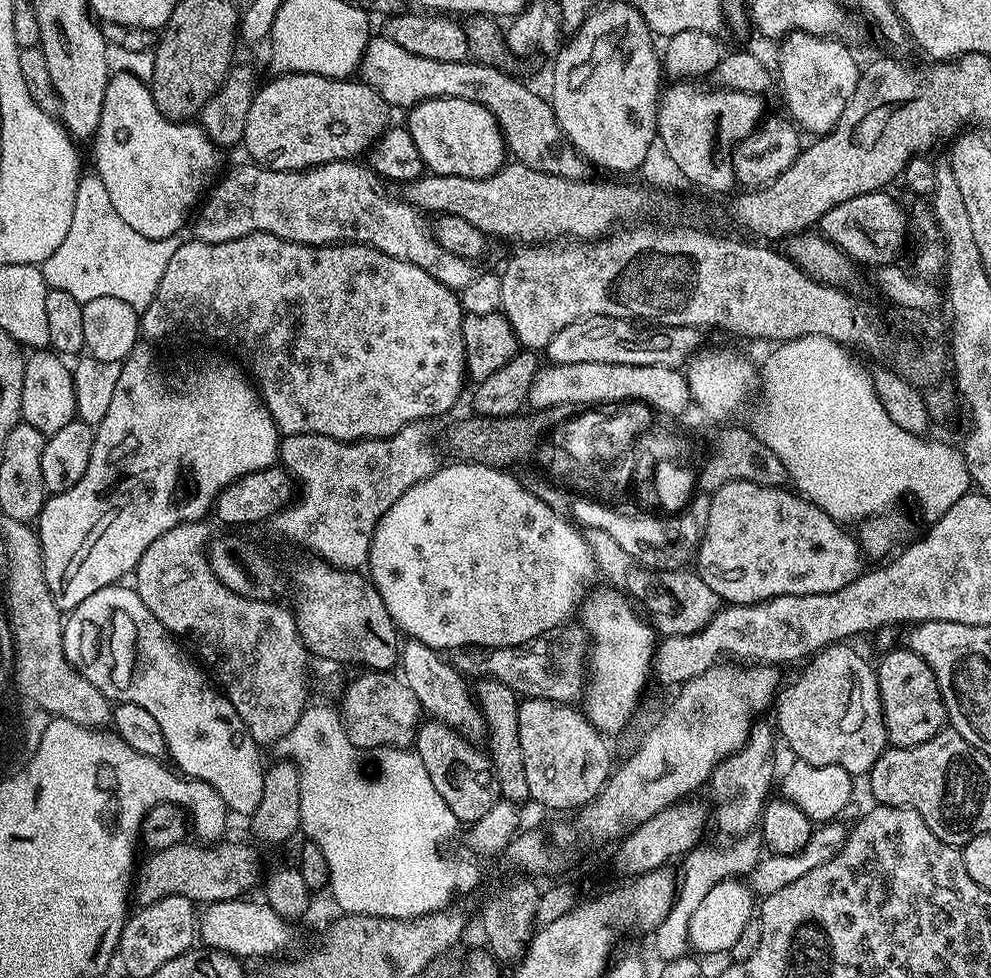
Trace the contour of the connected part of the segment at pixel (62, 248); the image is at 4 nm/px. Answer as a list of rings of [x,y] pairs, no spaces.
[[[89,174],[89,176],[81,177],[79,182],[75,194],[74,215],[66,238],[62,240],[62,245],[58,246],[58,250],[44,261],[42,271],[49,289],[69,293],[80,303],[93,301],[95,298],[114,297],[126,302],[138,314],[142,314],[154,300],[158,283],[161,282],[162,275],[166,272],[167,263],[173,258],[175,250],[178,250],[181,243],[179,235],[168,239],[148,239],[145,235],[131,229],[115,209],[113,199],[110,198],[109,191],[106,190],[100,177]]]

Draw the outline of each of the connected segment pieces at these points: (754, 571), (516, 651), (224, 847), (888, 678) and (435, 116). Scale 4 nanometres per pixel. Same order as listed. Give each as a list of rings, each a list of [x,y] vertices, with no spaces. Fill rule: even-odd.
[[[730,481],[728,485],[722,486],[717,492],[711,493],[710,500],[712,500],[712,505],[708,508],[708,520],[706,516],[706,523],[702,528],[700,547],[694,557],[694,568],[702,578],[702,582],[706,582],[706,586],[710,586],[710,590],[714,590],[714,594],[718,594],[721,601],[728,604],[757,604],[763,600],[773,600],[779,596],[830,594],[834,590],[842,590],[842,586],[854,582],[861,572],[865,571],[866,564],[864,563],[866,560],[861,553],[857,537],[853,533],[851,536],[850,533],[843,532],[840,529],[843,527],[837,521],[832,520],[830,514],[826,514],[821,508],[814,506],[803,496],[787,487],[771,488],[770,486],[756,485],[750,481]]]
[[[569,622],[518,646],[455,649],[450,663],[465,678],[497,680],[502,682],[502,686],[510,686],[517,697],[533,696],[575,705],[586,691],[586,677],[590,672],[590,641],[583,628]]]
[[[185,842],[178,846],[166,846],[166,850],[151,853],[147,857],[149,860],[139,865],[134,876],[135,903],[145,908],[162,898],[181,896],[197,905],[207,906],[223,900],[247,897],[251,893],[248,891],[256,883],[257,887],[262,880],[260,856],[248,844],[224,843],[215,842],[201,846],[196,842]]]
[[[893,647],[875,665],[876,681],[880,687],[880,701],[888,743],[893,748],[918,746],[944,731],[948,711],[940,693],[934,670],[911,648]]]
[[[434,98],[414,105],[407,116],[407,130],[418,145],[418,154],[422,154],[422,162],[429,173],[486,178],[504,167],[504,134],[486,106],[478,106],[478,102],[466,102],[462,98]]]

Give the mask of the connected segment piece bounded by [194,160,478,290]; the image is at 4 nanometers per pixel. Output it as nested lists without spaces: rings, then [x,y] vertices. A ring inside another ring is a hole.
[[[332,160],[328,164],[317,164],[315,168],[305,168],[302,172],[275,172],[261,168],[255,162],[247,163],[230,169],[228,173],[225,171],[215,187],[207,193],[194,216],[195,239],[202,242],[230,242],[246,234],[265,232],[274,234],[280,240],[299,244],[370,244],[382,250],[382,254],[390,254],[394,258],[414,262],[414,266],[422,266],[422,270],[426,270],[430,278],[438,278],[438,282],[442,282],[442,286],[447,288],[461,289],[474,282],[477,265],[470,260],[459,260],[445,250],[436,241],[429,217],[412,204],[407,204],[399,195],[391,196],[384,192],[385,185],[367,163]]]

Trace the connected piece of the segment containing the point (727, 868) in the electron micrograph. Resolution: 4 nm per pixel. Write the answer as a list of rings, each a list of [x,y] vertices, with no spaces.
[[[755,831],[747,832],[744,836],[737,836],[731,842],[724,843],[728,844],[697,846],[683,857],[684,873],[679,873],[673,904],[666,918],[654,930],[656,952],[661,956],[661,961],[677,960],[689,955],[690,918],[694,910],[698,910],[698,905],[706,899],[706,894],[710,894],[710,890],[714,890],[718,882],[747,877],[753,866],[762,858],[762,840]]]

